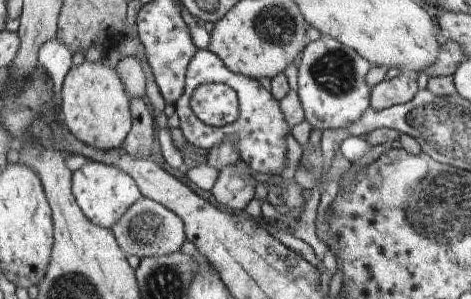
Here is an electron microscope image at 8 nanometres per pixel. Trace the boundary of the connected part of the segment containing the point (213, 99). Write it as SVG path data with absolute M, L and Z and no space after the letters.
M220 82L198 86L193 91L191 107L200 121L209 126L224 127L234 123L239 116L235 91Z

